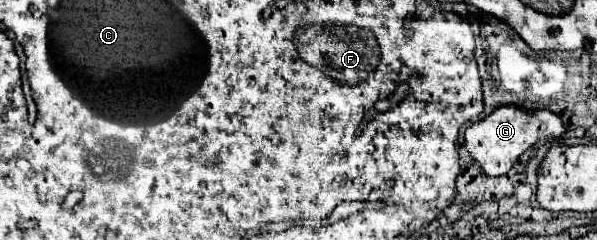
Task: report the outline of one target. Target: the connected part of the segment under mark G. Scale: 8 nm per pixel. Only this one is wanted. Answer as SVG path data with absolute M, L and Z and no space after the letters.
M500 106L490 116L478 120L466 128L466 148L470 156L480 164L484 174L502 176L512 164L540 138L560 138L564 134L562 120L550 110L524 110L516 106Z

